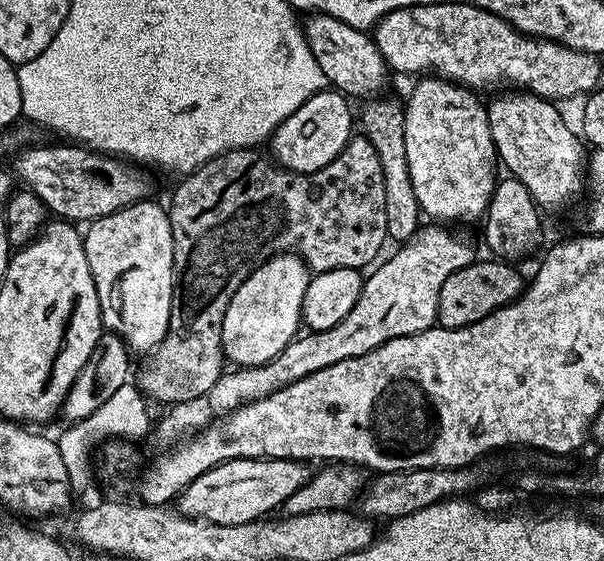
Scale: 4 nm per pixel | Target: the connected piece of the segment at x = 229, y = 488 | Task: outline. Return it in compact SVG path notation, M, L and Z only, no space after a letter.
M227 459L225 463L217 463L200 477L196 477L182 490L176 500L177 514L187 519L202 519L206 523L216 525L244 525L257 519L266 519L271 513L281 508L304 484L309 482L312 471L305 462L296 459Z

